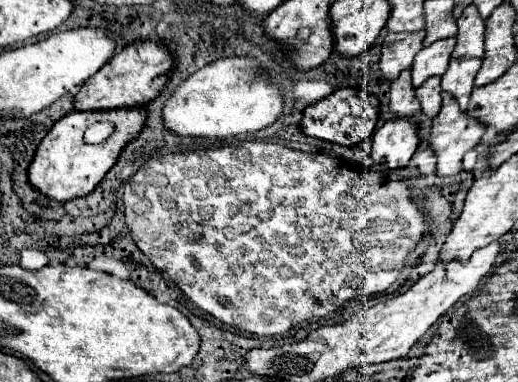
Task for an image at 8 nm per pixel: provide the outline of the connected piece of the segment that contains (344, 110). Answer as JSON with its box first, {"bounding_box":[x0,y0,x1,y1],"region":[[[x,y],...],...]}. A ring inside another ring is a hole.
{"bounding_box":[301,89,379,147],"region":[[[337,89],[331,95],[323,97],[321,101],[309,105],[303,113],[301,129],[309,137],[317,137],[323,141],[339,143],[345,147],[353,147],[363,143],[373,131],[379,121],[379,99],[365,89]]]}

